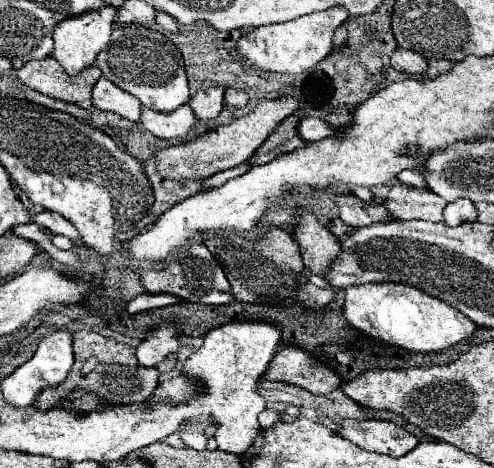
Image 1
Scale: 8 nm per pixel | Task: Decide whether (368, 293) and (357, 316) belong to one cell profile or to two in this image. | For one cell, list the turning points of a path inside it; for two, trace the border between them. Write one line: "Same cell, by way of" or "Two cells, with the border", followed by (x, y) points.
Same cell, by way of (367, 306)

